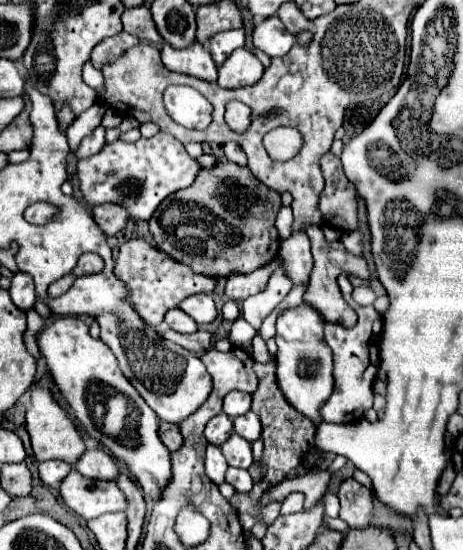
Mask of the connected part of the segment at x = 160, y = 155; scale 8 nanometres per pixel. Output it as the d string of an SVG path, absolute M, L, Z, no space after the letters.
M160 131L150 139L140 137L136 143L106 143L100 153L77 162L78 180L86 179L80 189L88 205L118 203L126 207L130 219L140 221L148 221L164 197L192 185L198 173L200 163L186 153L184 145L172 133L166 131Z

